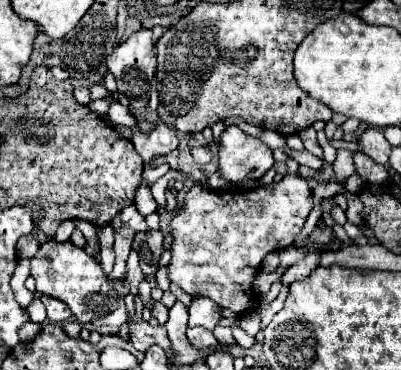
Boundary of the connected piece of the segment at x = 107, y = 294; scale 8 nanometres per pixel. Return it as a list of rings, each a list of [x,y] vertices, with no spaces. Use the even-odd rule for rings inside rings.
[[[50,238],[48,242],[40,244],[36,256],[30,258],[30,276],[36,280],[36,290],[40,294],[64,302],[82,324],[94,318],[102,318],[118,306],[118,296],[114,290],[110,290],[100,262],[88,256],[84,248],[74,246],[70,240],[56,242]]]

